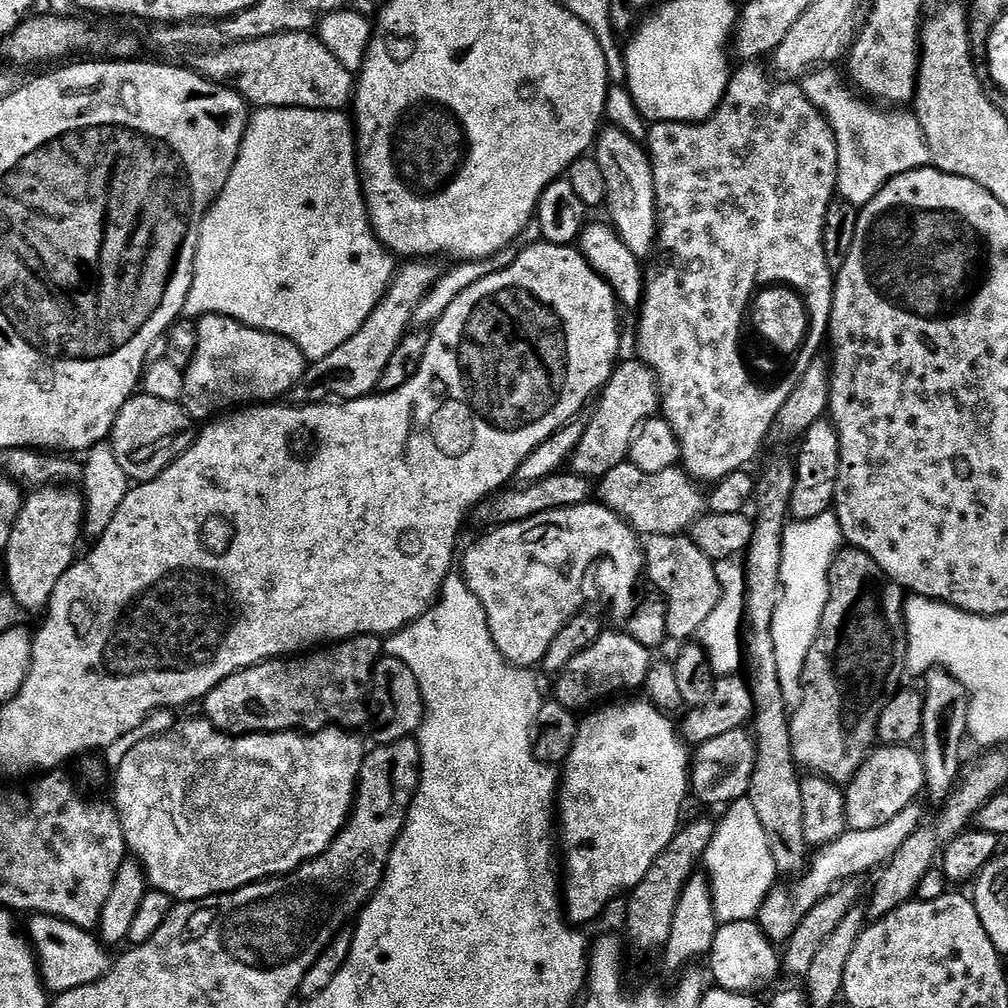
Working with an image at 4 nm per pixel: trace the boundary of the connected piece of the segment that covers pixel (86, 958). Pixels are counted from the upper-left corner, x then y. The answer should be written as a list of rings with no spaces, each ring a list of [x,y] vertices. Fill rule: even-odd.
[[[33,915],[26,924],[26,932],[38,955],[42,969],[42,979],[53,993],[78,990],[78,986],[90,986],[107,975],[114,964],[113,957],[108,957],[109,949],[102,943],[99,935],[87,928],[79,928],[57,916]]]

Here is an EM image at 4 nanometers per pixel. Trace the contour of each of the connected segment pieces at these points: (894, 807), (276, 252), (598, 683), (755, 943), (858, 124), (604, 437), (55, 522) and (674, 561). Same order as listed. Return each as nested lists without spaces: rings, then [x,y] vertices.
[[[902,744],[877,747],[867,762],[860,767],[855,778],[846,785],[849,829],[874,830],[886,826],[886,822],[890,822],[890,818],[902,814],[902,810],[906,810],[906,806],[917,803],[921,799],[920,792],[922,796],[924,791],[924,757],[915,747]]]
[[[262,108],[255,113],[254,122],[249,123],[244,131],[244,141],[234,162],[234,170],[230,170],[230,178],[222,194],[213,202],[200,227],[194,262],[194,282],[190,286],[190,294],[183,310],[185,317],[199,318],[210,314],[229,316],[246,326],[258,328],[261,332],[285,336],[300,347],[305,361],[308,362],[326,358],[326,354],[334,354],[334,350],[338,350],[342,342],[354,338],[354,334],[362,330],[366,318],[370,318],[378,302],[388,292],[398,264],[393,253],[380,243],[376,231],[372,228],[372,220],[368,216],[368,207],[364,201],[360,166],[356,158],[356,129],[353,121],[346,117],[344,112],[323,112],[305,108]]]
[[[605,630],[598,638],[598,642],[594,642],[594,646],[590,646],[585,652],[575,656],[568,663],[567,668],[555,677],[556,692],[554,692],[554,698],[569,712],[573,714],[583,713],[609,698],[635,693],[632,692],[635,688],[636,691],[643,689],[646,674],[651,670],[653,663],[653,649],[642,646],[642,642],[638,642],[628,635],[627,631]]]
[[[756,920],[720,924],[715,932],[714,946],[709,952],[708,962],[715,980],[713,983],[717,987],[744,995],[760,994],[760,991],[768,989],[782,972],[781,955]]]
[[[821,66],[803,77],[802,87],[806,98],[810,98],[810,102],[814,102],[818,111],[827,118],[836,139],[836,190],[839,199],[863,206],[876,197],[884,183],[898,174],[929,167],[932,155],[926,146],[926,138],[922,134],[920,124],[911,111],[885,110],[867,99],[856,100],[857,93],[836,70],[832,66]]]
[[[639,358],[617,363],[612,377],[599,393],[599,400],[596,413],[587,417],[582,442],[578,442],[570,461],[571,471],[593,482],[629,459],[632,443],[644,423],[660,412],[660,384],[656,373]]]
[[[49,486],[33,491],[24,501],[24,509],[18,514],[18,522],[10,534],[10,542],[6,549],[8,555],[8,584],[10,594],[25,613],[43,613],[52,600],[58,582],[62,582],[62,574],[70,570],[78,559],[76,547],[80,544],[80,534],[85,531],[85,493],[75,492],[72,486]]]
[[[688,534],[649,536],[643,546],[647,579],[652,579],[651,587],[663,594],[668,603],[666,626],[669,637],[677,642],[691,641],[718,605],[720,590],[715,573],[716,561],[704,554]]]

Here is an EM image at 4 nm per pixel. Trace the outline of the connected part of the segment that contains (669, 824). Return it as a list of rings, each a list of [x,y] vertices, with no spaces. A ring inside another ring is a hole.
[[[636,698],[608,702],[589,711],[583,717],[585,720],[579,721],[576,745],[562,768],[562,783],[558,788],[558,840],[562,845],[562,868],[566,873],[566,916],[576,926],[585,926],[584,924],[590,923],[591,920],[598,919],[619,896],[620,899],[627,897],[628,893],[638,886],[638,882],[646,878],[650,866],[654,866],[654,858],[658,858],[658,854],[662,854],[662,850],[670,846],[670,838],[674,838],[674,834],[680,831],[682,827],[680,815],[684,812],[684,799],[689,799],[690,796],[690,748],[678,731],[677,721],[675,724],[672,721],[675,719],[669,713],[655,708],[647,698],[632,699]]]

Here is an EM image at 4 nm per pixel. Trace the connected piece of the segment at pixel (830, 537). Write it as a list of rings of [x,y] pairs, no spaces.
[[[832,510],[826,514],[818,514],[818,518],[789,523],[784,530],[780,575],[782,591],[772,623],[772,637],[774,650],[778,654],[778,678],[785,693],[792,694],[797,691],[806,654],[810,654],[810,646],[816,641],[822,614],[826,610],[828,571],[844,543],[840,523]]]

